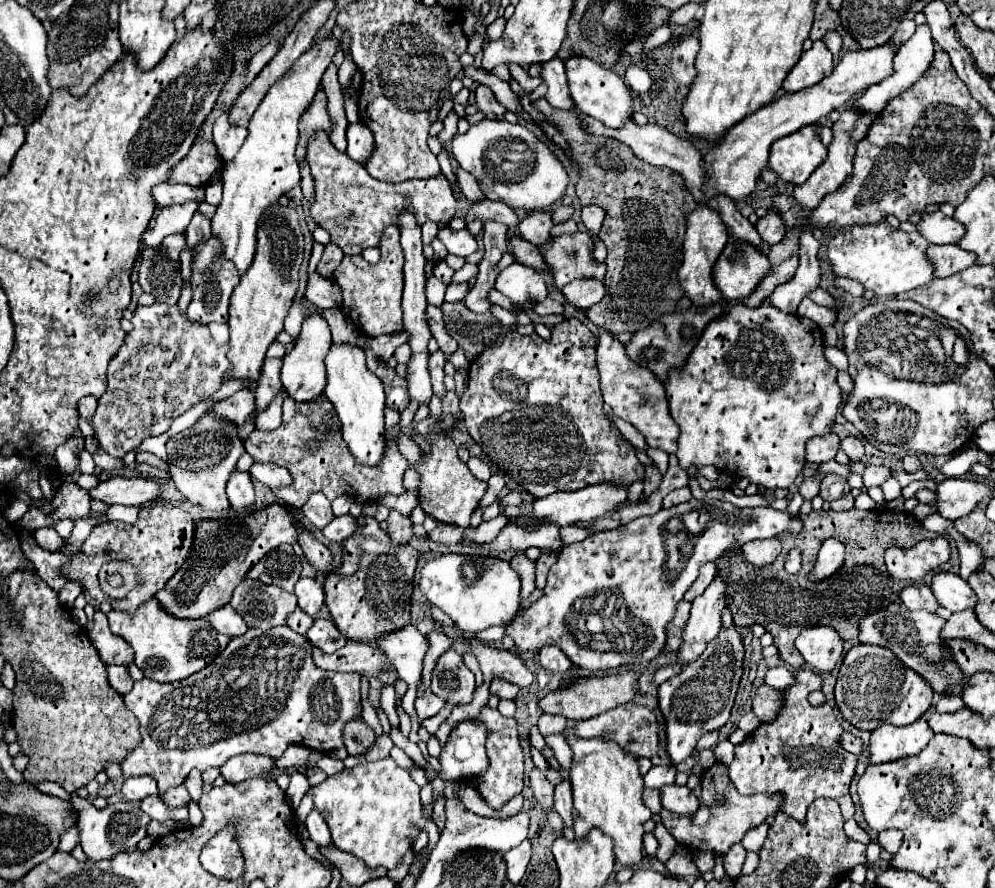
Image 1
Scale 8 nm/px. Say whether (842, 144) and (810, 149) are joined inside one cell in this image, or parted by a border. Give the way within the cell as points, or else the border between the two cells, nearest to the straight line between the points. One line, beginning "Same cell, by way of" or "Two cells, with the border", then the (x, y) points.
Two cells, with the border (794, 185), (803, 184), (817, 168), (821, 167), (821, 164), (825, 163), (828, 156), (827, 146)

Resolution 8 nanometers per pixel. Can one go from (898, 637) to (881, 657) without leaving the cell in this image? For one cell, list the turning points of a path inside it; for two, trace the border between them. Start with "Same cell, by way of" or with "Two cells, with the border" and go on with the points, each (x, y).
Two cells, with the border (856, 642), (876, 644), (877, 646), (884, 645), (891, 652), (894, 652), (905, 666), (908, 666), (919, 675)

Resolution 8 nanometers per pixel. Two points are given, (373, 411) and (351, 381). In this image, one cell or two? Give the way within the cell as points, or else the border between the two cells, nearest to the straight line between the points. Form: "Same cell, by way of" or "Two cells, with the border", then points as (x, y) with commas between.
Same cell, by way of (359, 399)

